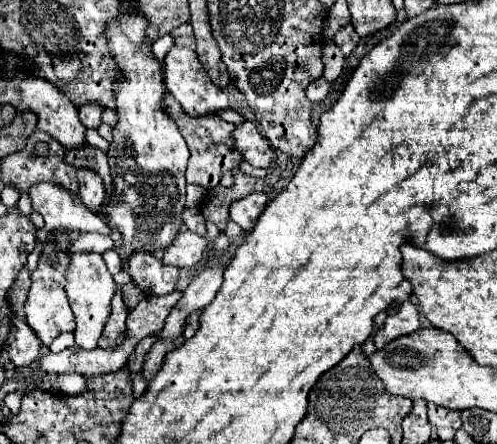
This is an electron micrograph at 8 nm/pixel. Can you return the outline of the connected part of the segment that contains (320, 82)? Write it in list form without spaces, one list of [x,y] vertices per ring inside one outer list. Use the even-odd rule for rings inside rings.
[[[321,77],[321,79],[317,79],[315,83],[311,83],[311,85],[307,87],[307,97],[309,97],[313,103],[317,103],[317,101],[323,101],[329,91],[331,91],[331,83]]]

